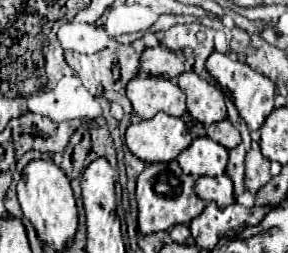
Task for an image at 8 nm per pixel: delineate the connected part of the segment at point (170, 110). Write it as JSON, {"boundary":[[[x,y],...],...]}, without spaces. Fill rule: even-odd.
{"boundary":[[[139,74],[127,84],[127,98],[133,104],[137,116],[149,120],[157,112],[167,112],[169,116],[181,118],[185,114],[185,94],[173,82],[159,76]]]}

